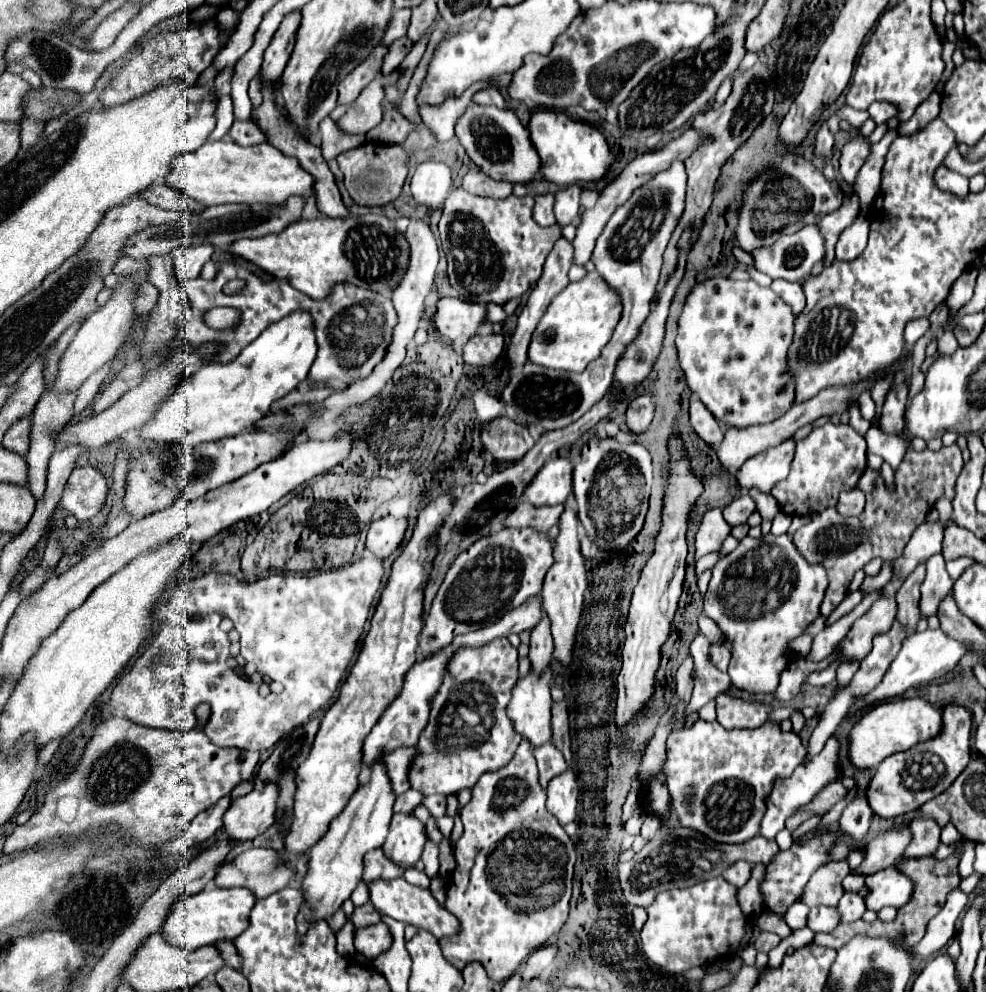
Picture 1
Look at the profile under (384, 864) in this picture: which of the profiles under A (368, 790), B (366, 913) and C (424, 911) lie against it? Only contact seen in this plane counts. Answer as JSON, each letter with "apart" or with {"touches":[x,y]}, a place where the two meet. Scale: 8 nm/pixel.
{"A":{"touches":[364,860]},"B":"apart","C":{"touches":[384,879]}}

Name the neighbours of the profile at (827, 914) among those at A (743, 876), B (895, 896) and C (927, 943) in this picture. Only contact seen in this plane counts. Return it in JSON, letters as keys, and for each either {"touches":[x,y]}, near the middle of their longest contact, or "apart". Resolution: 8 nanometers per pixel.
{"A":"apart","B":"apart","C":"apart"}

